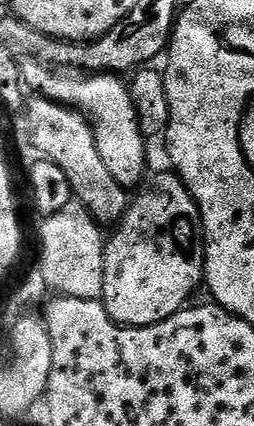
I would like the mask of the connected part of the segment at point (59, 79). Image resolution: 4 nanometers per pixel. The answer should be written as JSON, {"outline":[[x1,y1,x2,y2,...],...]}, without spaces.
{"outline":[[31,61,20,63,20,78,29,92,32,90,37,96,52,99,53,102,69,107,84,116,92,127,98,153,102,156,106,169,110,169,110,177,114,177,118,185,133,189,132,187,139,188,145,182,144,166,148,163,148,155,144,152,146,140,136,120,132,92,123,78,83,73,71,75]]}

